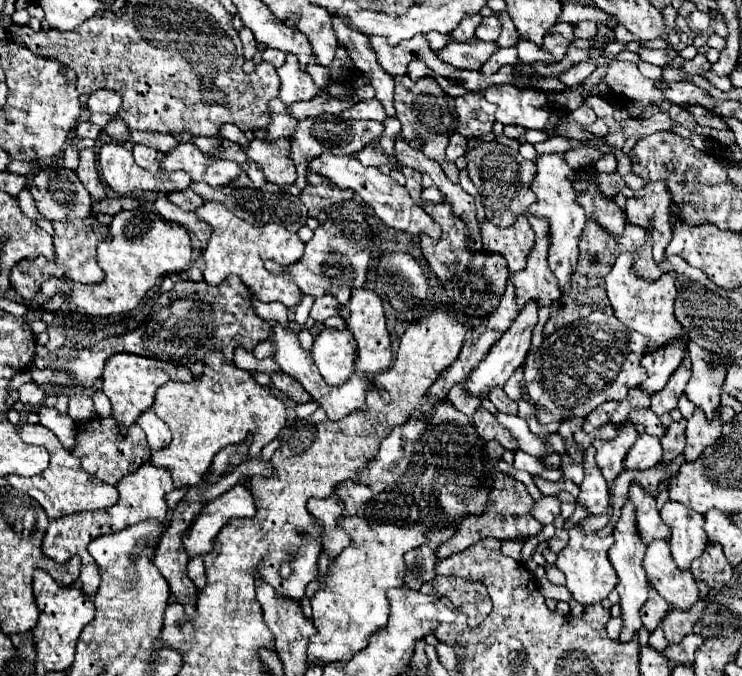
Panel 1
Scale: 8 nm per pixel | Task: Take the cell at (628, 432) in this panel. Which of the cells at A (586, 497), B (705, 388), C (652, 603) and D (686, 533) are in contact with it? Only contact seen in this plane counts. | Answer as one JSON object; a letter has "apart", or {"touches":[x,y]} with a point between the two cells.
{"A":{"touches":[598,466]},"B":"apart","C":"apart","D":"apart"}

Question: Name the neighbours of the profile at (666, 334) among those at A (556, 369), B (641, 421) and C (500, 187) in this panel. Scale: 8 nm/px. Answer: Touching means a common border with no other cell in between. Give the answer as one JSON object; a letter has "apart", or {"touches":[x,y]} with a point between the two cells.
{"A":{"touches":[633,330]},"B":"apart","C":"apart"}

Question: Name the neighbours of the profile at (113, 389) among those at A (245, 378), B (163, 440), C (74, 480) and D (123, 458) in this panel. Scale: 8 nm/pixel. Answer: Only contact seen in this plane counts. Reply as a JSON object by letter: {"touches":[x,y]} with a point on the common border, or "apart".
{"A":{"touches":[167,382]},"B":{"touches":[142,413]},"C":"apart","D":{"touches":[115,420]}}

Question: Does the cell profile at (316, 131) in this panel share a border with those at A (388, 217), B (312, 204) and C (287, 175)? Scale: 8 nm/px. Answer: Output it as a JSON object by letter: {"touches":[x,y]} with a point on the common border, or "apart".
{"A":{"touches":[332,154]},"B":{"touches":[305,180]},"C":{"touches":[292,162]}}

